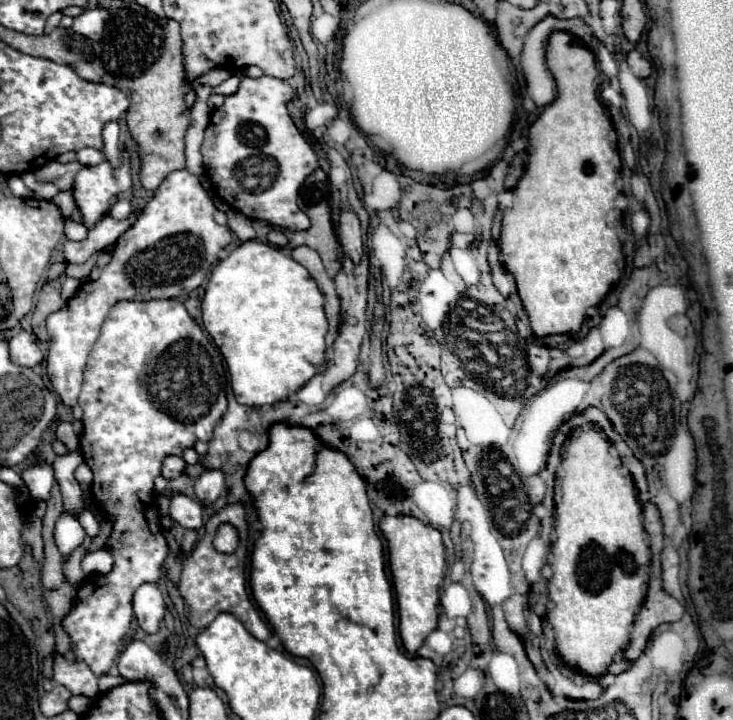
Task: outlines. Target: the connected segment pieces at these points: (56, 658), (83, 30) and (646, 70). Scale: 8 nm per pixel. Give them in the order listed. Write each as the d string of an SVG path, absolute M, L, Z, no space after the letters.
M53 653L53 681L65 685L73 695L95 699L99 695L97 675L83 661L71 661L65 655Z
M85 9L79 17L73 19L71 29L87 39L99 41L103 35L103 27L105 27L105 19L109 17L109 13L105 9Z
M635 49L627 53L627 65L629 65L631 73L637 75L639 79L649 77L649 73L651 73L651 63L643 55L639 55Z

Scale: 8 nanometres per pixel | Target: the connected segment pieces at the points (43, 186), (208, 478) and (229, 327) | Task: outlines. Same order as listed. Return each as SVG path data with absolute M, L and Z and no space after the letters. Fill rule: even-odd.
M25 173L23 175L23 183L33 191L33 195L37 197L37 199L45 199L45 201L51 201L57 193L59 193L59 189L57 189L57 185L49 185L49 183L41 183L41 181L37 181L35 179L35 175L33 173Z
M205 469L203 475L195 481L195 495L201 503L213 503L225 491L225 475L223 471Z
M261 241L239 245L213 269L203 297L203 327L227 361L231 389L241 405L263 407L291 397L319 373L323 363L327 317L317 283L309 277L309 271L287 253Z

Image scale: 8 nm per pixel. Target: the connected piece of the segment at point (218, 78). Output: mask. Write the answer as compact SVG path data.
M213 69L211 73L199 77L199 79L193 83L193 87L197 87L199 83L215 83L215 85L219 85L219 83L223 83L223 81L229 79L229 77L231 77L231 71L227 71L227 69Z

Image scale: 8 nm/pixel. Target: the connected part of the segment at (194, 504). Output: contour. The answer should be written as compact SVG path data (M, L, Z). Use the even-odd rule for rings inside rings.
M171 493L169 517L185 529L199 529L203 525L203 505L197 499L189 499L183 493Z

